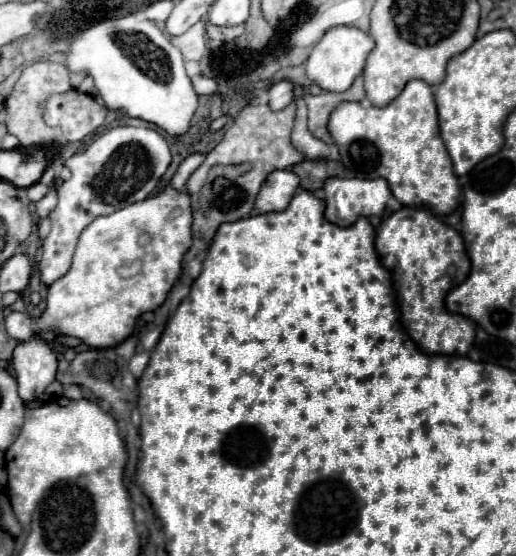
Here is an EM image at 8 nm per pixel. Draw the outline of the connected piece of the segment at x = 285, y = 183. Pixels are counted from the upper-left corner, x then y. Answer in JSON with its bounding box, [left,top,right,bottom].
[255,171,299,213]

